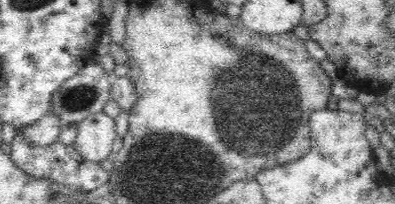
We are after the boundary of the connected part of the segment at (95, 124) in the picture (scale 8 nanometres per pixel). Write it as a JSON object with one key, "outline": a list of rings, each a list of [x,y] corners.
{"outline":[[[101,112],[78,123],[74,145],[81,157],[100,163],[102,160],[112,158],[111,147],[117,137],[115,119]]]}

